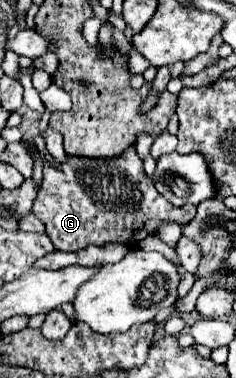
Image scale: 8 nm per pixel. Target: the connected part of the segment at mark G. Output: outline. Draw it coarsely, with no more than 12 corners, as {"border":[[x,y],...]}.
{"border":[[127,150],[43,166],[33,214],[57,250],[137,246],[185,224]]}

